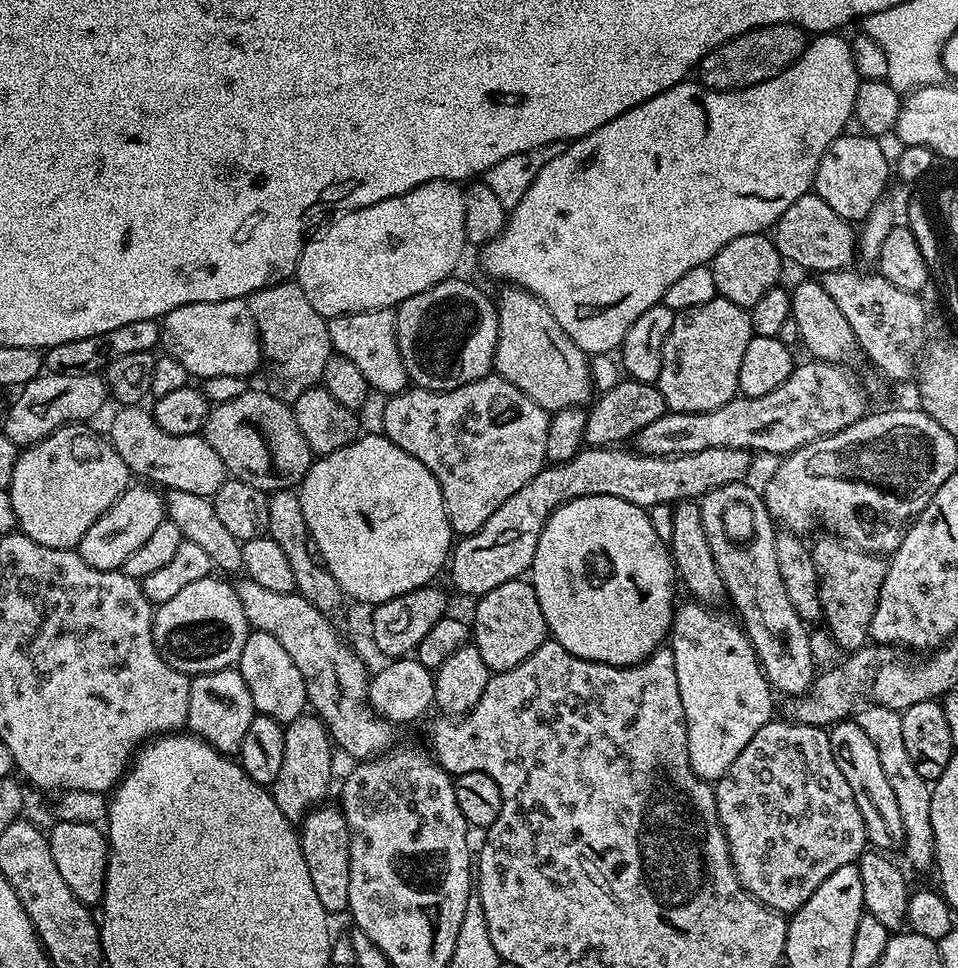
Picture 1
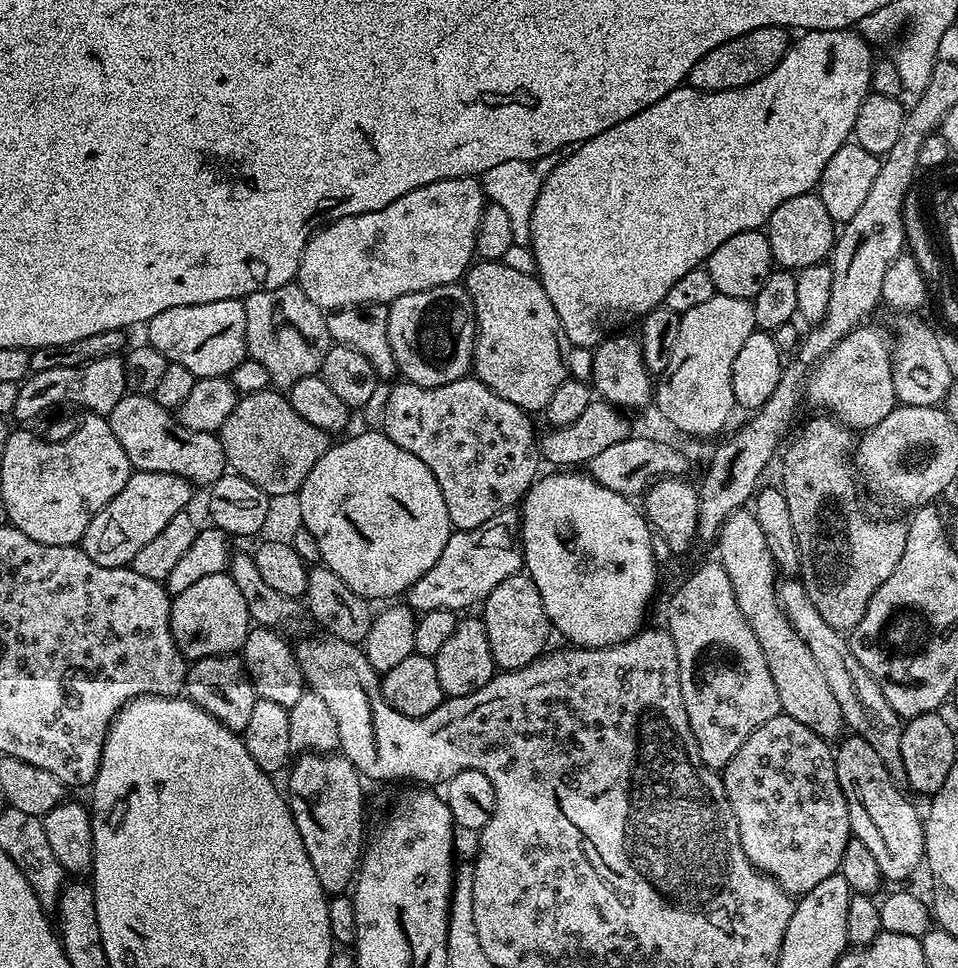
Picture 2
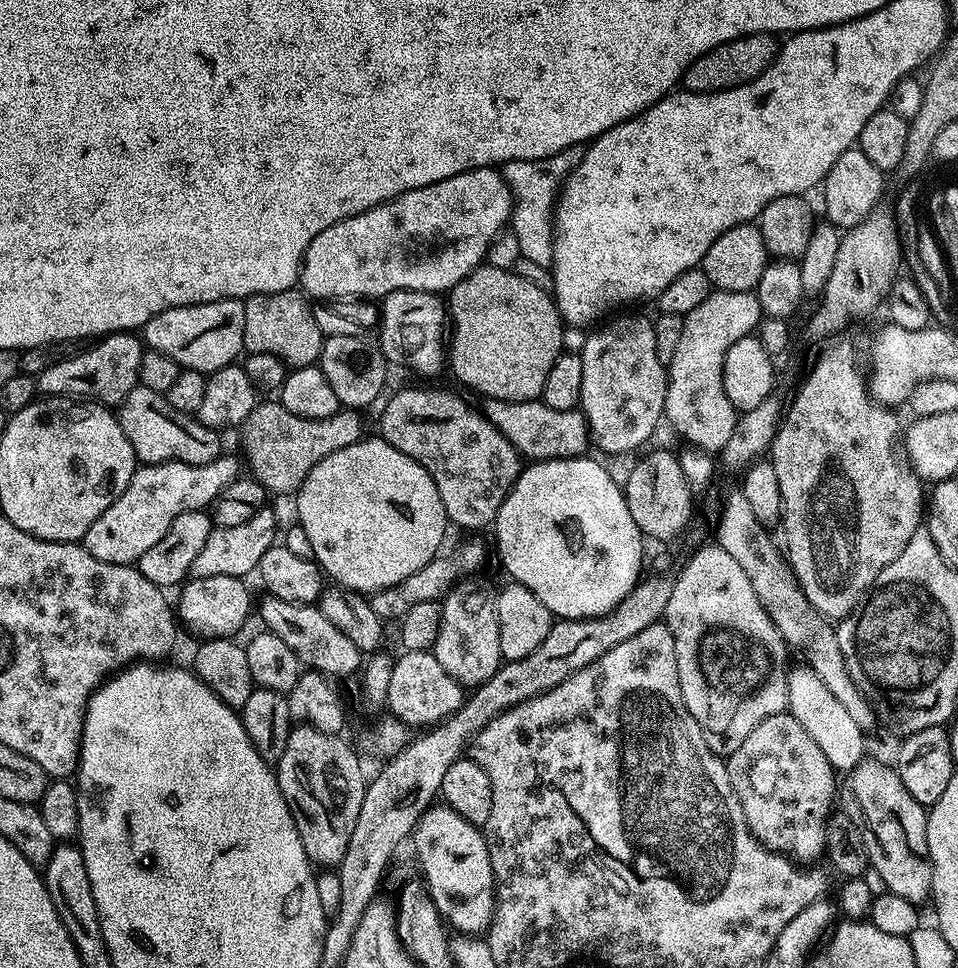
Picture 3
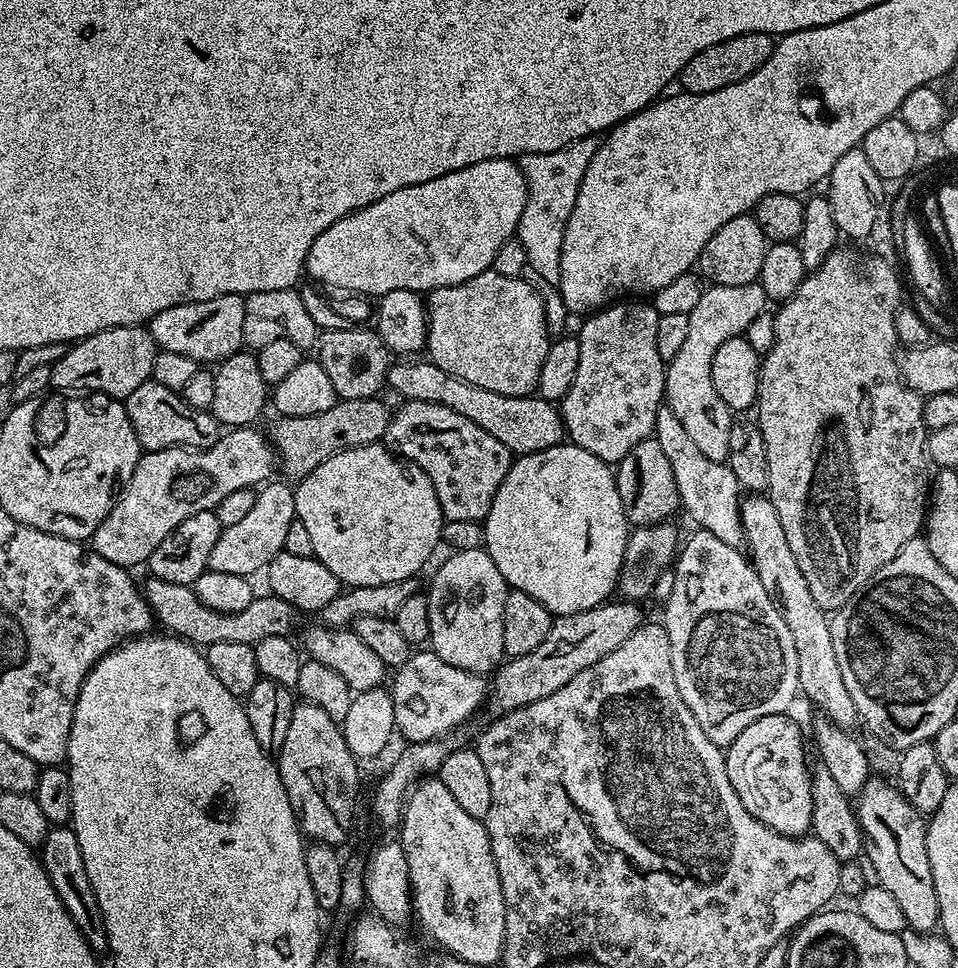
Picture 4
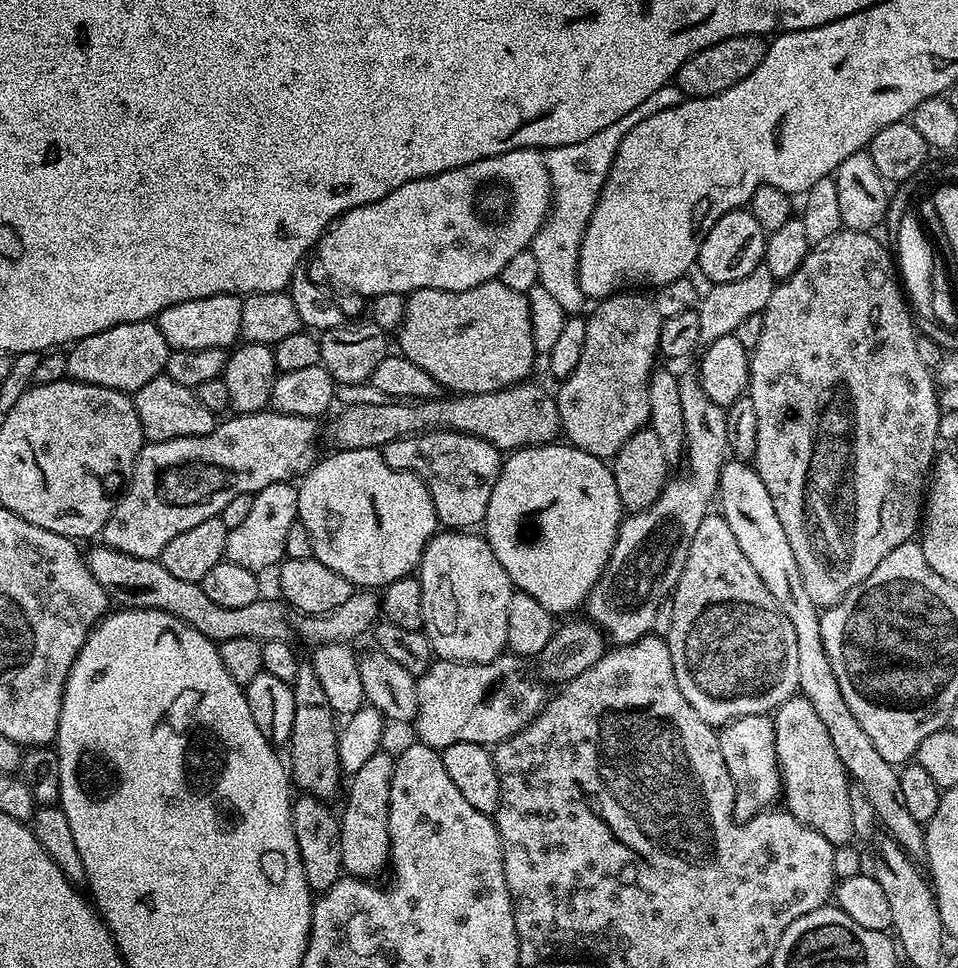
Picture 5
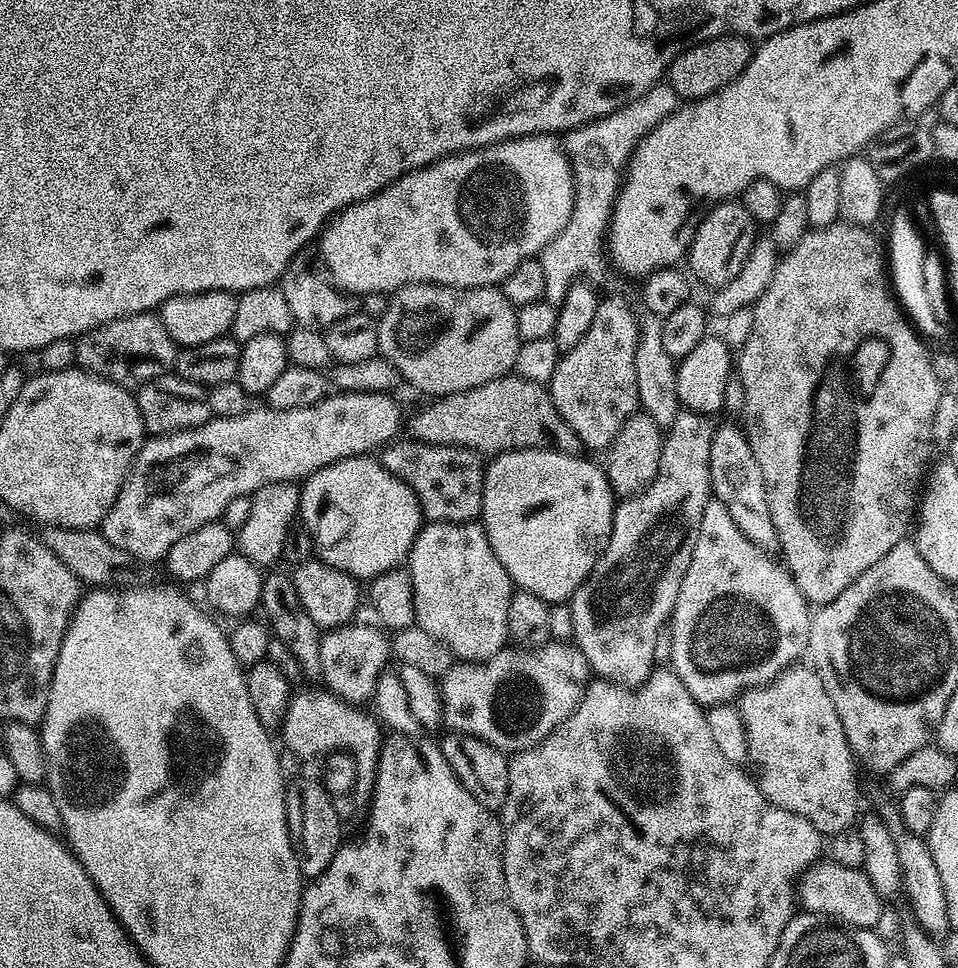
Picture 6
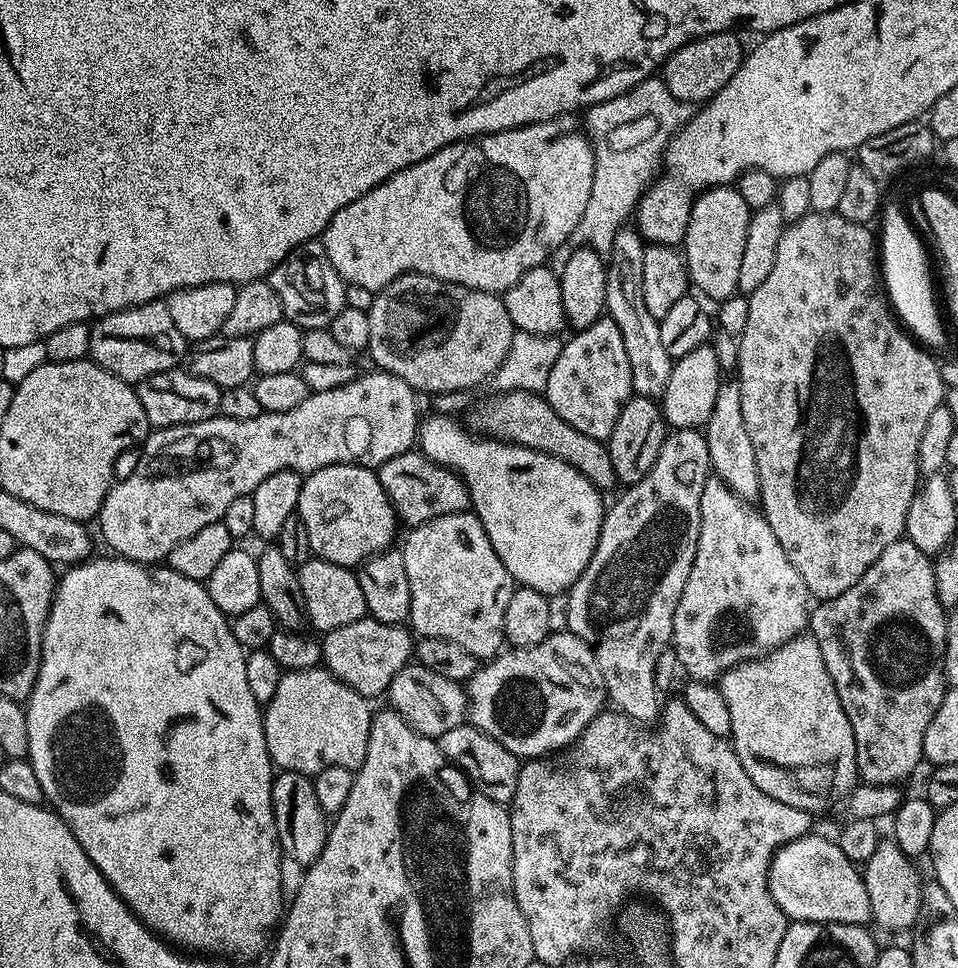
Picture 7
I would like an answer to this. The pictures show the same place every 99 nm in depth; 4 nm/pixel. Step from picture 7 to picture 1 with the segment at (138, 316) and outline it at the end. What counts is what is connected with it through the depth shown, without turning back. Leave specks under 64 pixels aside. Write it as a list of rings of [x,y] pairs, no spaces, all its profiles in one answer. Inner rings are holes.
[[[53,372],[41,374],[34,377],[29,384],[15,393],[16,401],[8,408],[8,413],[4,416],[2,431],[10,442],[17,446],[27,446],[37,444],[38,441],[46,439],[51,432],[57,432],[65,424],[73,422],[91,421],[91,416],[103,406],[109,403],[108,386],[104,382],[103,375],[94,372],[83,372],[82,374],[54,374]]]

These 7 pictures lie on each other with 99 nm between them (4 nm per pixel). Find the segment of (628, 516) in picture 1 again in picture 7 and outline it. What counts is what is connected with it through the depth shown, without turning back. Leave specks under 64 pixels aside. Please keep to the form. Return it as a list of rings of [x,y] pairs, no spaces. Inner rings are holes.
[[[429,415],[428,421],[421,423],[418,428],[418,448],[424,453],[426,458],[430,458],[436,464],[441,464],[443,468],[450,468],[456,472],[464,480],[464,484],[468,487],[468,499],[470,501],[471,511],[482,522],[482,526],[486,530],[486,534],[490,538],[490,546],[494,546],[494,554],[498,554],[498,558],[502,558],[502,566],[506,566],[506,570],[510,570],[513,580],[522,588],[530,590],[538,590],[543,596],[552,597],[567,593],[574,582],[578,582],[578,578],[582,574],[582,570],[586,570],[586,566],[590,562],[590,558],[594,558],[594,550],[598,546],[598,538],[602,534],[602,522],[604,521],[604,513],[606,511],[606,500],[602,497],[601,489],[596,488],[590,482],[590,478],[586,478],[586,474],[582,474],[578,470],[574,470],[574,466],[570,466],[566,462],[562,462],[558,458],[554,458],[545,452],[538,450],[530,450],[526,446],[518,446],[517,444],[505,444],[503,440],[493,440],[487,436],[479,435],[469,430],[463,423],[458,424],[452,416],[432,416]]]

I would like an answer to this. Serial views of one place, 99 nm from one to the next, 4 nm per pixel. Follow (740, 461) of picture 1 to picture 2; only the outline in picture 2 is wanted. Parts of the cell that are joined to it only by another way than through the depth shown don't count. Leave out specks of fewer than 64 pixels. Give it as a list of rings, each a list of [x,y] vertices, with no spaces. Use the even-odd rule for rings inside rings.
[[[633,434],[626,440],[615,442],[614,446],[599,451],[586,465],[587,475],[597,480],[606,490],[629,498],[643,497],[644,493],[661,478],[680,478],[690,468],[690,462],[673,446],[638,438]],[[512,510],[500,512],[474,530],[453,531],[442,554],[438,554],[438,562],[408,588],[406,604],[417,614],[433,612],[436,608],[460,614],[463,608],[483,605],[498,582],[506,582],[506,578],[517,575],[523,568],[519,515]]]

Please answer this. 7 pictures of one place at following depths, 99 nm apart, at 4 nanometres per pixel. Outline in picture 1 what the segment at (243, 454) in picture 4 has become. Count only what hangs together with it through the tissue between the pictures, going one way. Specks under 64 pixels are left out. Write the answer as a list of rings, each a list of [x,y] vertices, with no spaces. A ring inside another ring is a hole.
[[[130,486],[113,502],[110,510],[106,510],[106,514],[102,514],[90,530],[86,530],[78,551],[90,566],[107,572],[123,569],[126,558],[130,558],[130,554],[134,554],[134,550],[138,550],[138,546],[142,546],[142,542],[146,542],[146,538],[150,538],[150,534],[154,534],[154,530],[158,530],[160,523],[166,519],[166,504],[159,496],[161,493],[152,486],[140,487],[144,488]]]

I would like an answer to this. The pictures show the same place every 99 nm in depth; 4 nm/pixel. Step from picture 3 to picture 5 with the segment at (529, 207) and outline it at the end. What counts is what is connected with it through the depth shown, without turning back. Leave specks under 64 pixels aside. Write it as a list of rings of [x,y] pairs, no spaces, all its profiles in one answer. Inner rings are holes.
[[[670,82],[662,86],[662,90],[654,90],[654,94],[650,94],[642,106],[630,110],[626,118],[618,118],[618,122],[606,126],[606,130],[590,134],[590,138],[582,138],[582,142],[574,142],[570,146],[554,146],[543,153],[544,165],[550,174],[552,207],[548,209],[548,216],[538,234],[534,234],[530,250],[534,254],[535,265],[538,266],[539,287],[544,288],[545,294],[564,314],[580,314],[585,311],[586,297],[578,282],[578,254],[584,231],[590,222],[590,214],[594,214],[594,206],[622,138],[626,138],[626,134],[630,134],[638,122],[650,118],[650,114],[658,114],[658,110],[679,104],[681,99],[680,89]]]

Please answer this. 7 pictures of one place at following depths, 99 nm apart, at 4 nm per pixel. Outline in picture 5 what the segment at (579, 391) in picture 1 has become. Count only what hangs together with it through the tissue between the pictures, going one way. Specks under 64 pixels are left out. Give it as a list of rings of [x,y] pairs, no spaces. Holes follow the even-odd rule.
[[[499,278],[461,292],[420,288],[407,293],[404,317],[398,329],[399,355],[426,370],[430,377],[437,380],[441,389],[452,394],[486,394],[525,383],[536,364],[536,340],[532,337],[532,308],[528,305],[528,299],[525,293],[502,286]]]

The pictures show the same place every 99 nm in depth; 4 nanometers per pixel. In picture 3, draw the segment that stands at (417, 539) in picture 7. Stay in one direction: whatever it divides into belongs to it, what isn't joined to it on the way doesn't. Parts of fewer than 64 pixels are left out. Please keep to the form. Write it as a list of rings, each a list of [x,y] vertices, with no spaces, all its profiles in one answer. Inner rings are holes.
[[[461,582],[451,589],[442,600],[442,626],[438,632],[438,642],[432,652],[442,665],[442,670],[450,674],[460,687],[475,690],[485,684],[500,669],[504,660],[502,646],[498,646],[498,614],[493,593],[479,588],[472,582]]]

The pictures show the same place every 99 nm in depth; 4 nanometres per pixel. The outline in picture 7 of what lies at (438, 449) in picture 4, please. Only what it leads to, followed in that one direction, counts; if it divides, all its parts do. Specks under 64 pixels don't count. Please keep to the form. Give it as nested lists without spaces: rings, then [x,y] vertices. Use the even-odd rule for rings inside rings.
[[[419,450],[403,452],[398,454],[398,458],[390,458],[390,462],[380,465],[378,475],[382,490],[386,490],[401,525],[425,524],[446,514],[469,511],[468,487],[462,477],[452,469],[443,468],[441,464],[426,458]]]

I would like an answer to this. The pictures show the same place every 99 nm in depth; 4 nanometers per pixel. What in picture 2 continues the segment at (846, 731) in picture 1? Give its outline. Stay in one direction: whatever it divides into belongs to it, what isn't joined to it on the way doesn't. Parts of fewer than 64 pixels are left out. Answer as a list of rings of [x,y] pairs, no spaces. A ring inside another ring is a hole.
[[[845,735],[835,745],[834,755],[838,782],[848,800],[853,837],[870,846],[885,881],[904,880],[914,875],[926,860],[921,809],[919,812],[904,797],[905,789],[888,773],[886,766],[882,766],[882,758],[878,758],[874,746],[861,736]]]

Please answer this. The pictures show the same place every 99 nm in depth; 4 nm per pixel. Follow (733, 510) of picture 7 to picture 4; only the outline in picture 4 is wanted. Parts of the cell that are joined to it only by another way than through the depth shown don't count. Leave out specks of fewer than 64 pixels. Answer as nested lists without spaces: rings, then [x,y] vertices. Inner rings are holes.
[[[703,530],[693,533],[683,541],[674,561],[674,590],[663,605],[662,623],[670,638],[670,666],[674,666],[678,694],[690,706],[690,714],[702,726],[706,738],[724,750],[750,722],[787,713],[796,696],[798,700],[798,650],[794,650],[794,638],[772,595],[762,590],[751,559],[740,548],[726,546],[714,534]]]

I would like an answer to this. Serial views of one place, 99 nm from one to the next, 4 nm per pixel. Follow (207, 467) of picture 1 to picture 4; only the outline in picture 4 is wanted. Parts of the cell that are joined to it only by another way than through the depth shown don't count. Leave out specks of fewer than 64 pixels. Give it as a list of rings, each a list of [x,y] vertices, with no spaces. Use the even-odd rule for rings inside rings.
[[[149,378],[134,390],[124,402],[124,409],[130,418],[130,426],[134,426],[134,434],[138,438],[144,452],[157,452],[167,448],[190,448],[199,450],[214,446],[222,435],[222,426],[212,417],[211,411],[194,410],[184,401],[183,395],[174,390],[166,390],[158,381]]]

